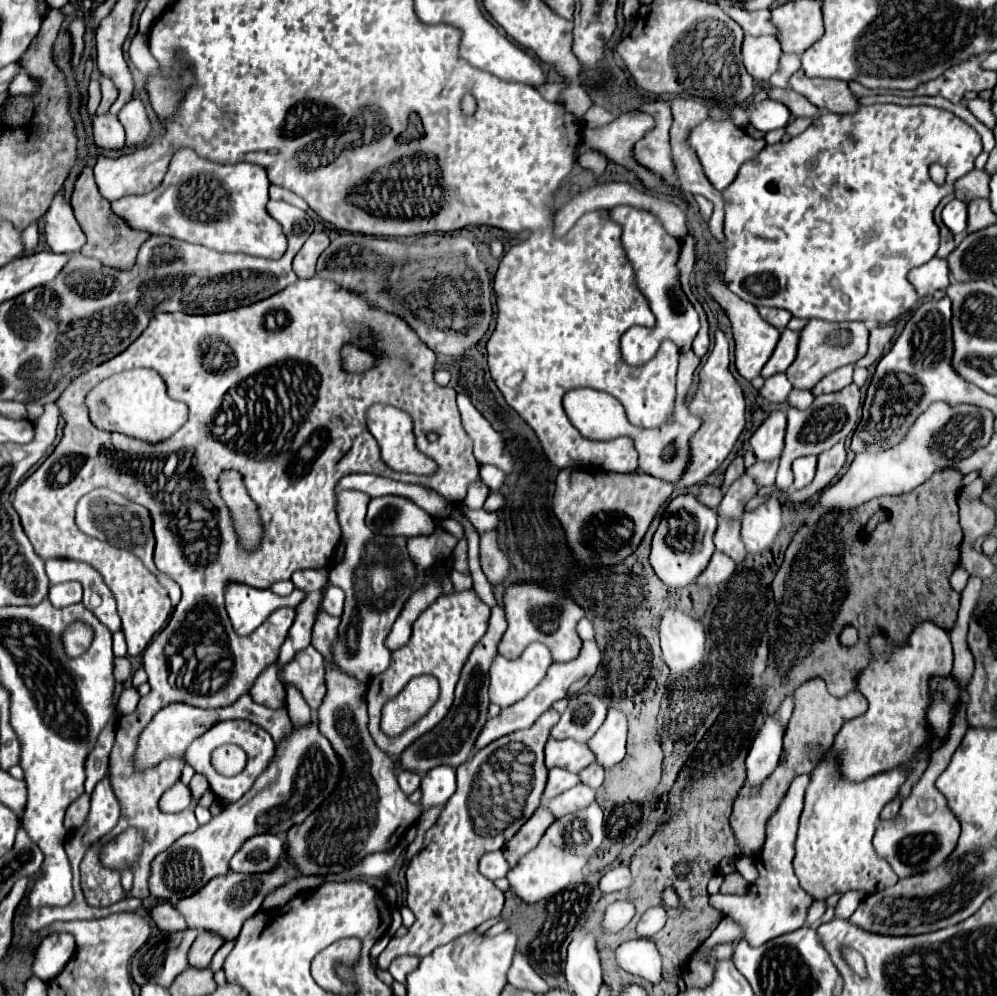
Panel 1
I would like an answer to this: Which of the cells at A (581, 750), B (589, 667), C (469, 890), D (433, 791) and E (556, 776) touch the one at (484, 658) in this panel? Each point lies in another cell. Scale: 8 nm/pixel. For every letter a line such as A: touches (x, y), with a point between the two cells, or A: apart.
A: apart
B: touches (479, 732)
C: touches (466, 761)
D: touches (437, 766)
E: apart

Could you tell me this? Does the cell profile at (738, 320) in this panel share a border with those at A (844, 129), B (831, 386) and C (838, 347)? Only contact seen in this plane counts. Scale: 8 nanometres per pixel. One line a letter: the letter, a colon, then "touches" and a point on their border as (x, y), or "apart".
A: touches (740, 297)
B: apart
C: apart

